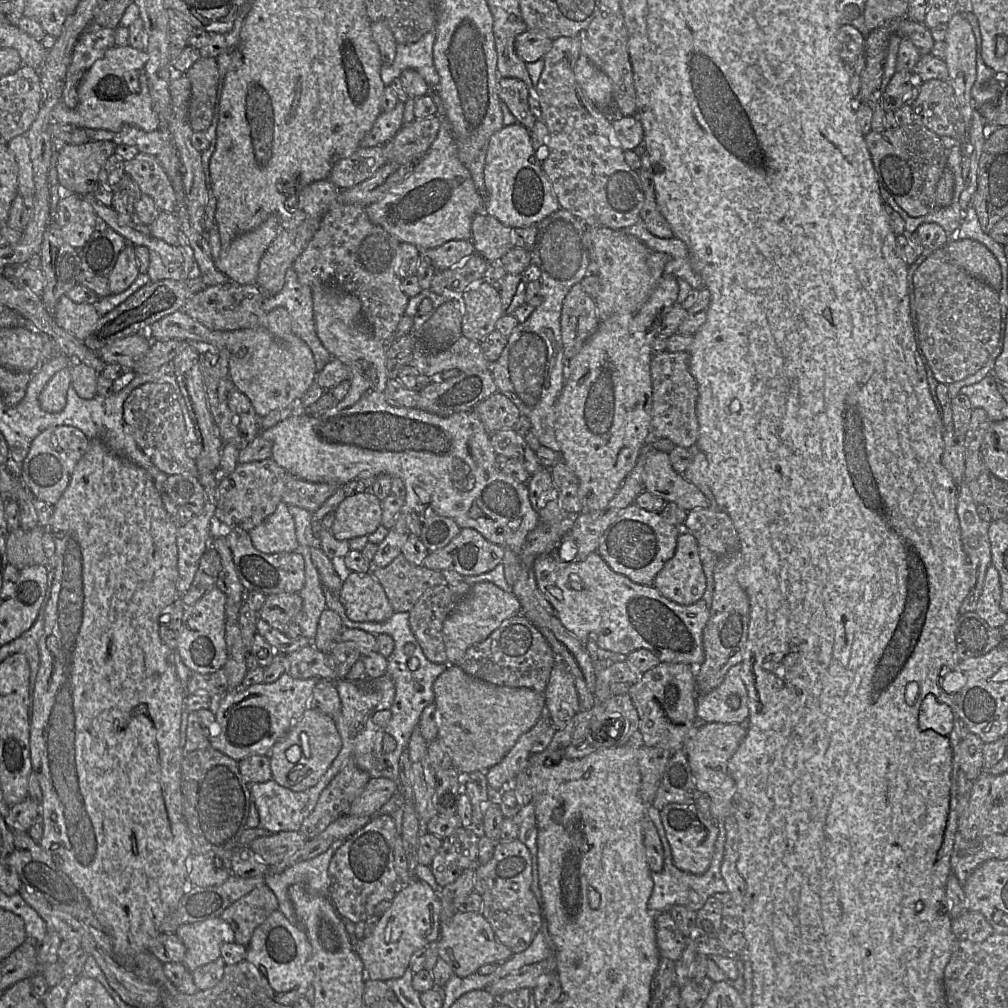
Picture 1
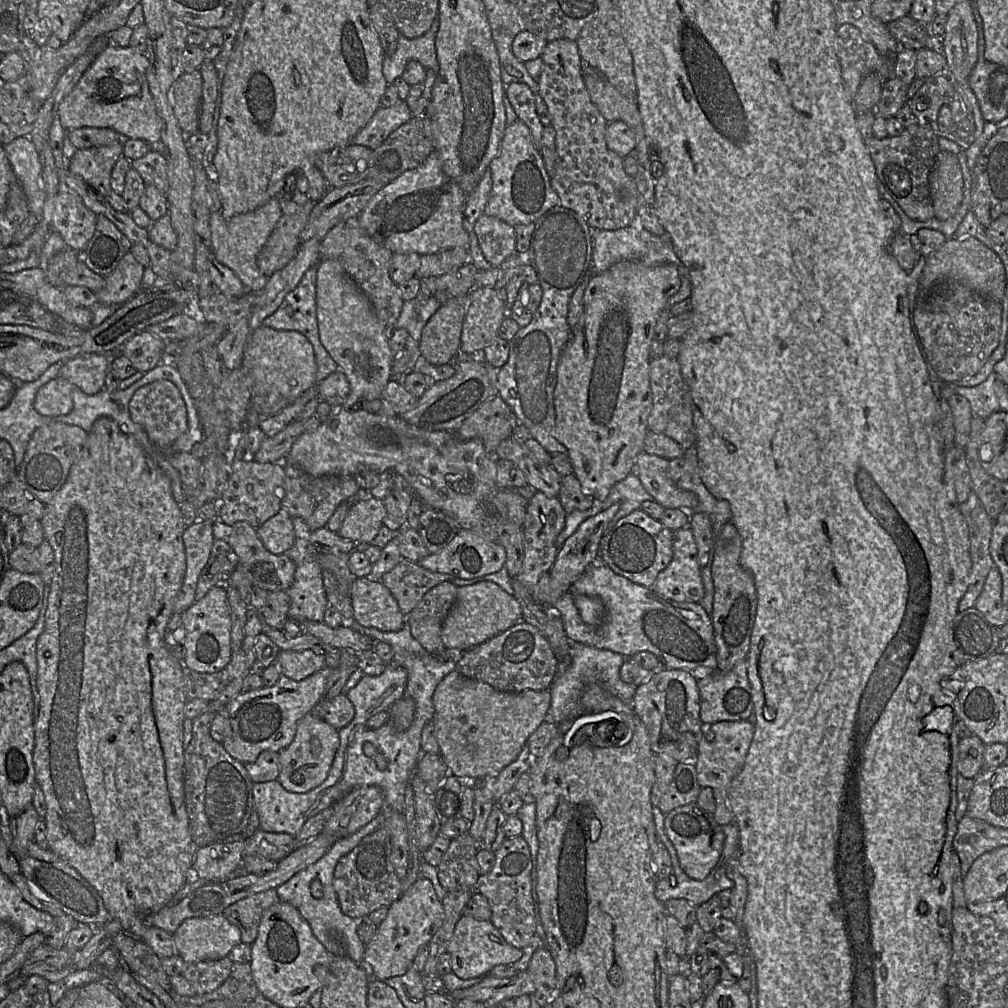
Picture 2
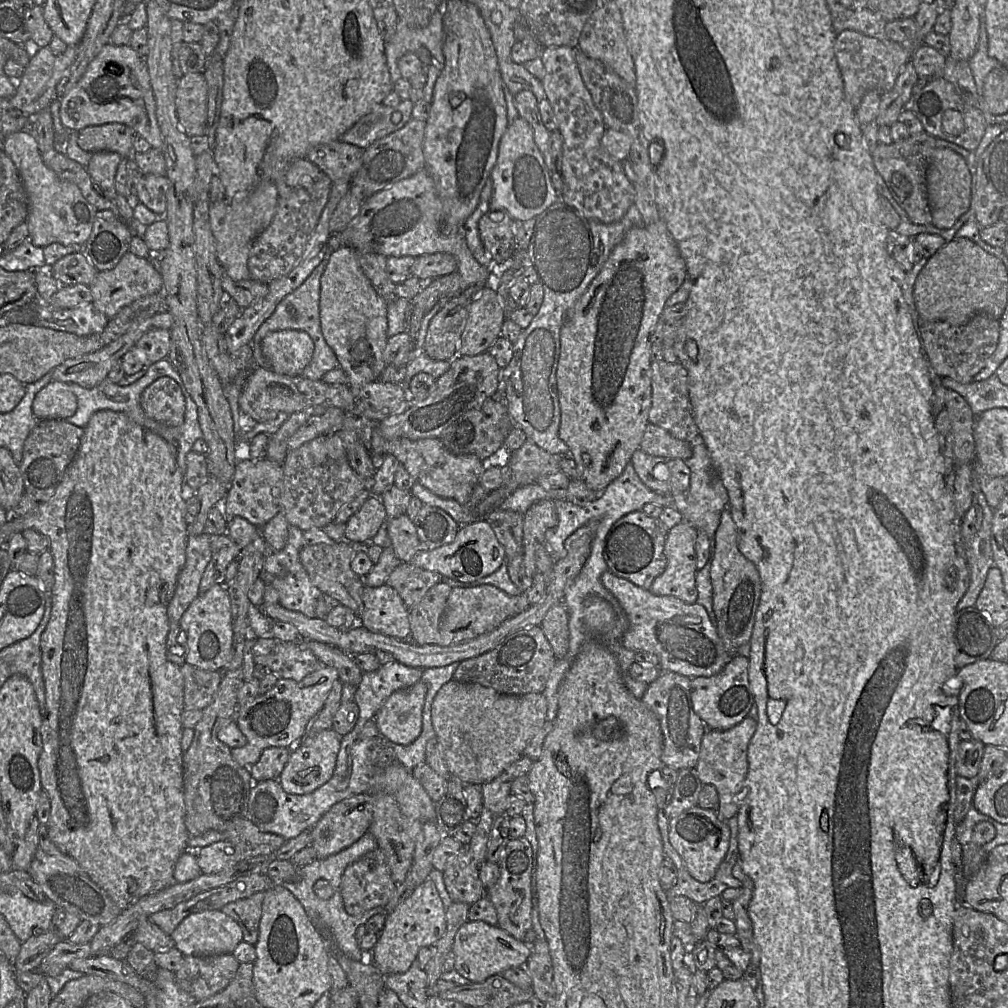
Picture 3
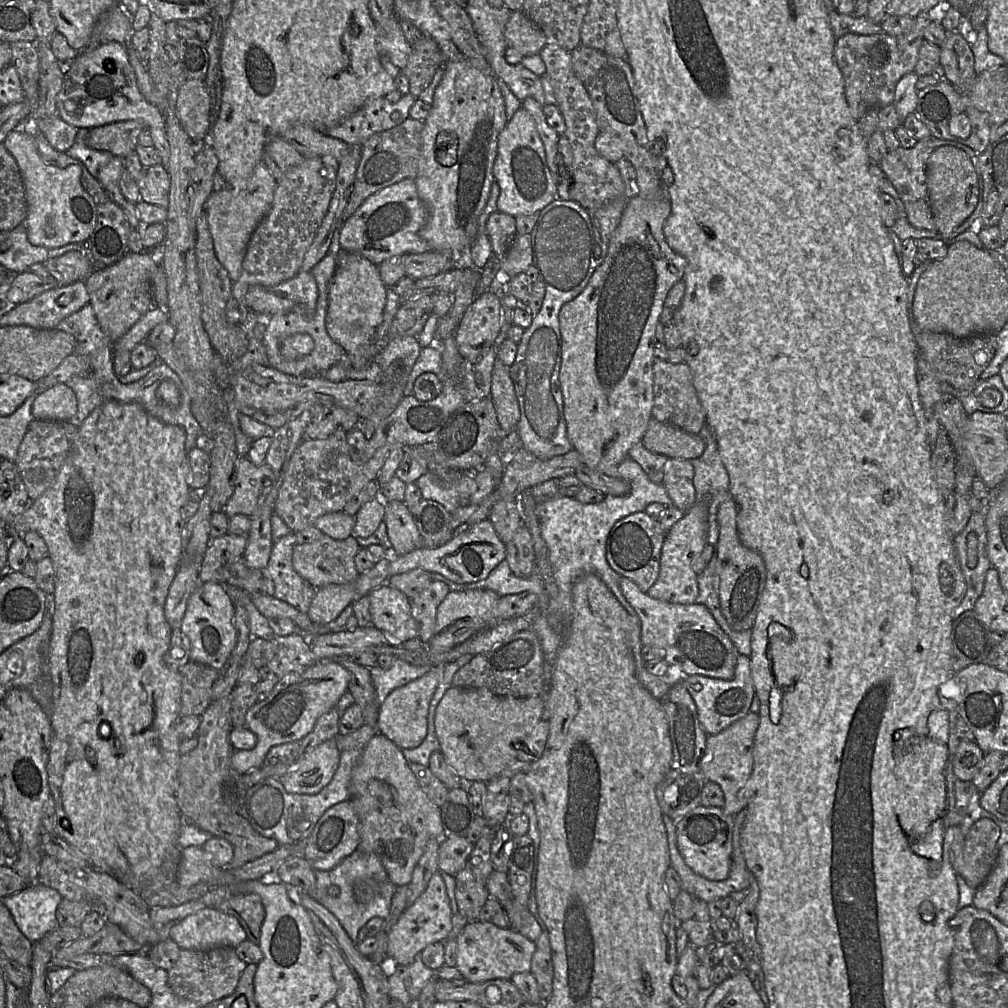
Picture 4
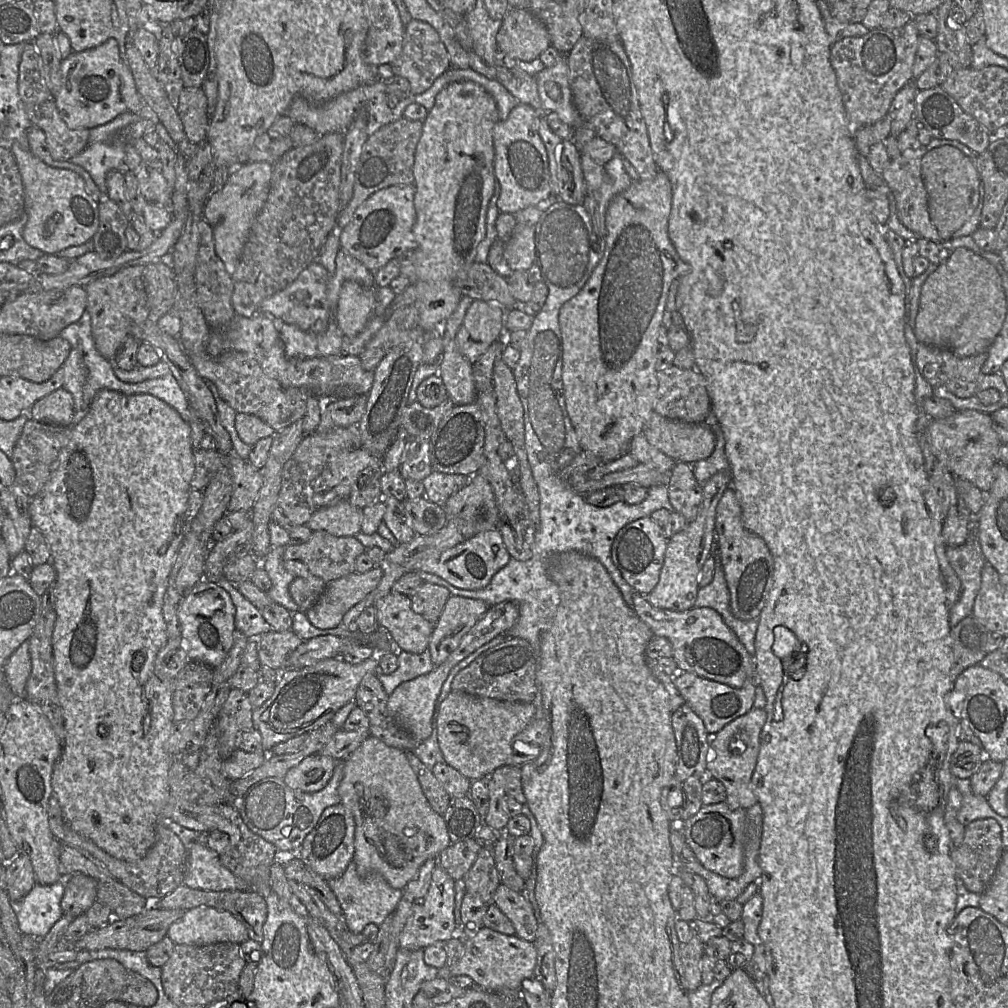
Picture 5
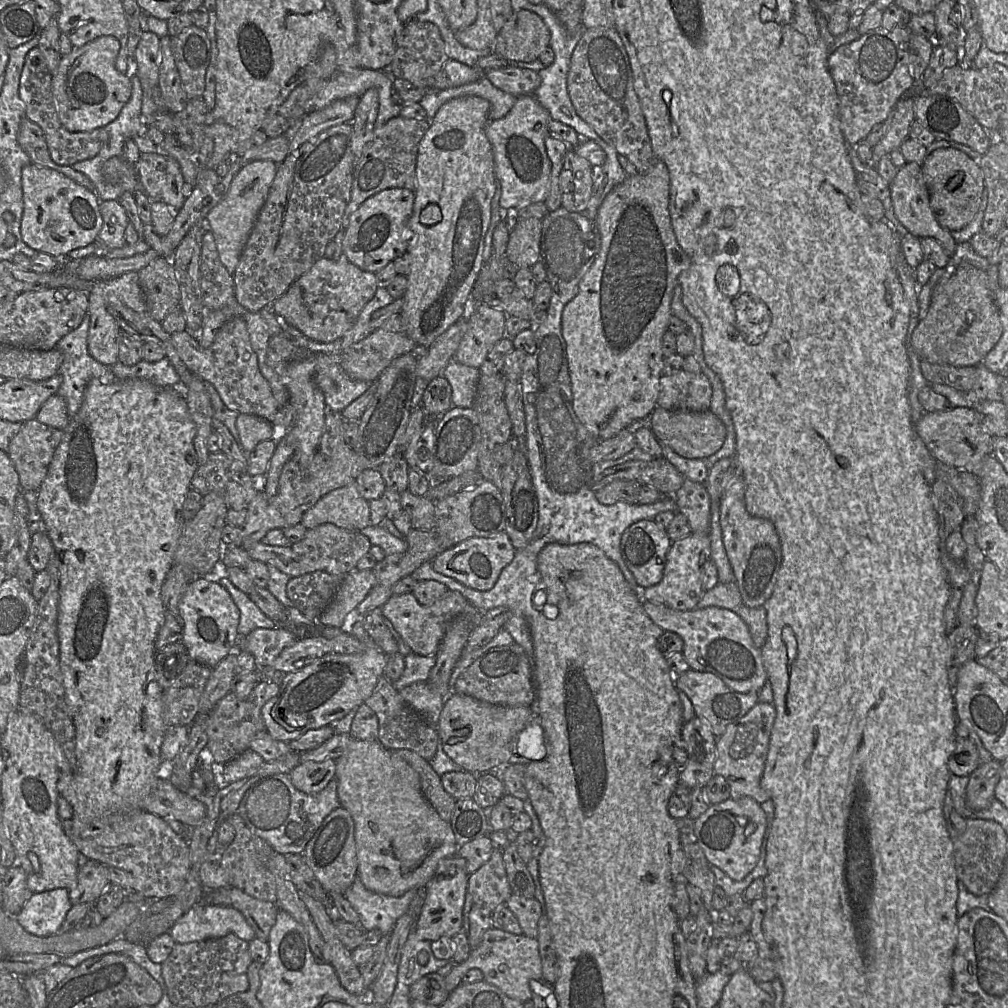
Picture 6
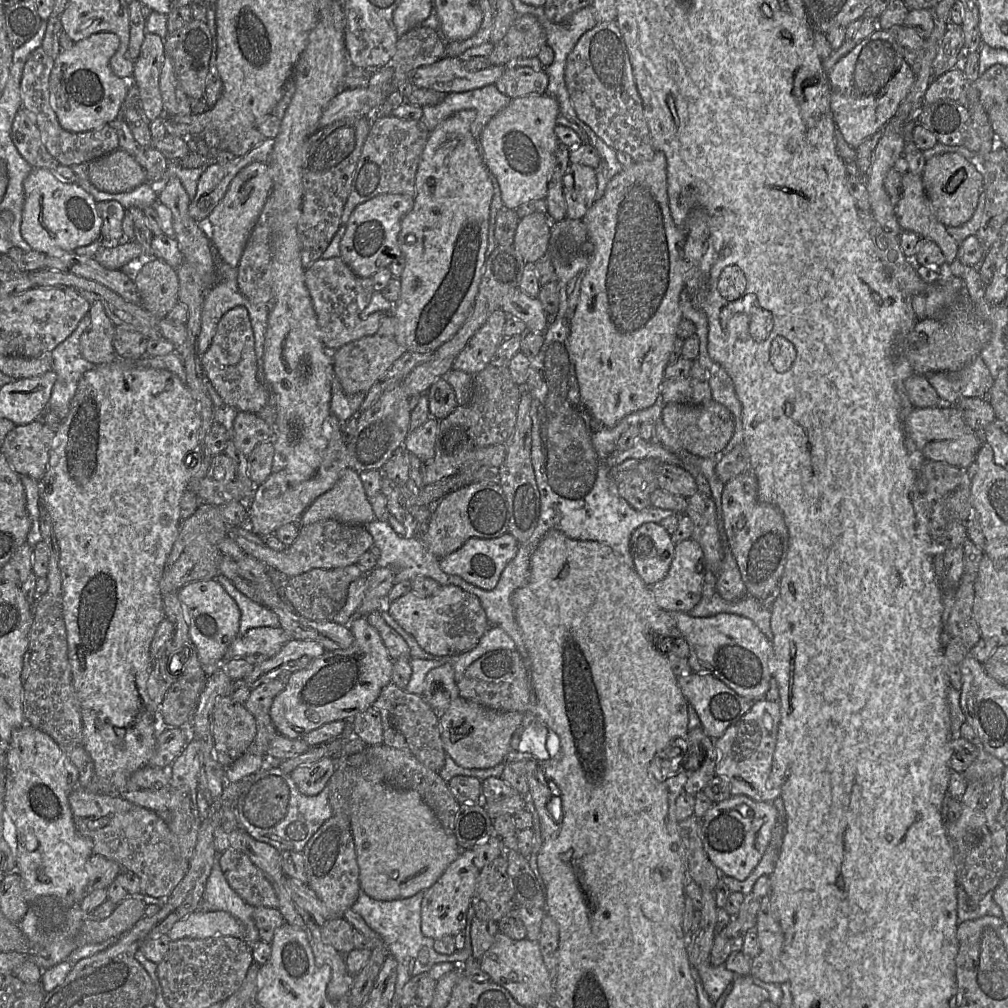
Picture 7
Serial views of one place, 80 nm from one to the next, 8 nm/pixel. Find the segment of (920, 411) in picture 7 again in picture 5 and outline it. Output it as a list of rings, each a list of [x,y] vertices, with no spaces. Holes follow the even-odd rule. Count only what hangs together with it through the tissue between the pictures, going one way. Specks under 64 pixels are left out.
[[[977,410],[956,411],[944,419],[932,419],[927,434],[936,459],[943,462],[956,478],[970,481],[985,494],[991,489],[994,466],[999,462],[998,450],[1002,443],[990,414]]]

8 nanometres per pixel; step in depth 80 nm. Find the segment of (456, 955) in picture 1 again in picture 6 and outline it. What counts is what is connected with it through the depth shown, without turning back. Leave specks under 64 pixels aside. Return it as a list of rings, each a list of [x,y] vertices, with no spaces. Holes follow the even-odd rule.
[[[496,928],[488,929],[480,944],[471,949],[468,958],[453,966],[445,976],[447,990],[451,993],[462,982],[463,976],[470,969],[482,971],[483,981],[498,987],[508,997],[525,1003],[532,998],[531,980],[542,980],[542,965],[536,938],[524,934],[514,935]]]

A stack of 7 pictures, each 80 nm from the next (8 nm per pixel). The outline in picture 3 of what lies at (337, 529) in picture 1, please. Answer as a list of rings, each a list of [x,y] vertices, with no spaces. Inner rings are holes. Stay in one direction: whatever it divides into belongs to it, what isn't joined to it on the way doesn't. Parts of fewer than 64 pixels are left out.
[[[370,496],[345,523],[345,540],[352,544],[370,542],[386,520],[386,509],[380,497]]]

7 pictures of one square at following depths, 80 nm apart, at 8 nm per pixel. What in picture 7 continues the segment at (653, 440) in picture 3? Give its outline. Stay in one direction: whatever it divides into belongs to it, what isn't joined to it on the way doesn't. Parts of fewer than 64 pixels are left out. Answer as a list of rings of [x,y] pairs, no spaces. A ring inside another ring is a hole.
[[[712,399],[699,405],[668,403],[662,410],[662,421],[685,452],[702,458],[720,452],[734,434],[733,415],[724,405]]]

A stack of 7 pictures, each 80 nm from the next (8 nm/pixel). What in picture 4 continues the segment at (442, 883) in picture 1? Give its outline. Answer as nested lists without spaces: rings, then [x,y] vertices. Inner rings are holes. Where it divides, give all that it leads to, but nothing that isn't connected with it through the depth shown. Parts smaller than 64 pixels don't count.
[[[469,863],[454,878],[459,913],[468,921],[477,921],[482,907],[490,898],[486,885],[477,881]]]

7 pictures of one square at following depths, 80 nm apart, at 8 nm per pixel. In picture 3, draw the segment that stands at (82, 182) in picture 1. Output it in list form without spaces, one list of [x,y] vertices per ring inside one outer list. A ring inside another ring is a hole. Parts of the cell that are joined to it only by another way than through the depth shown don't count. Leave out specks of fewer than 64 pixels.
[[[99,151],[85,167],[94,185],[110,200],[118,195],[115,189],[115,174],[122,157],[116,152]]]

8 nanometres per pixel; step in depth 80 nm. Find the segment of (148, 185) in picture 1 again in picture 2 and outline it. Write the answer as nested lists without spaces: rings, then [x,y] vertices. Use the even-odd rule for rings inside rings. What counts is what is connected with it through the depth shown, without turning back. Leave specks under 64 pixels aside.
[[[150,148],[144,156],[132,160],[130,167],[139,173],[145,185],[153,185],[162,194],[167,195],[169,182],[166,160],[159,149]]]

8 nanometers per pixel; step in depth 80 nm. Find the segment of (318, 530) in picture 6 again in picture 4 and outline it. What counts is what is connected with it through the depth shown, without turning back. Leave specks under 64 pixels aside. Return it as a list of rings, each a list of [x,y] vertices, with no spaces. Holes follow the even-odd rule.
[[[323,534],[310,543],[296,544],[292,553],[292,565],[295,571],[316,589],[328,584],[346,584],[354,581],[359,575],[355,567],[355,556],[360,549],[354,536],[335,540]]]

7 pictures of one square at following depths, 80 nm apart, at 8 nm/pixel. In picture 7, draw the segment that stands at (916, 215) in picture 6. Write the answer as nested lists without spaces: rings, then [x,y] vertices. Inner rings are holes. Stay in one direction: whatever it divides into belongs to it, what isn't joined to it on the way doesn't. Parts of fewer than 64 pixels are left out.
[[[910,171],[902,175],[902,194],[895,205],[895,215],[903,230],[911,230],[939,246],[945,257],[945,266],[956,259],[960,245],[937,218],[925,192],[922,176]]]

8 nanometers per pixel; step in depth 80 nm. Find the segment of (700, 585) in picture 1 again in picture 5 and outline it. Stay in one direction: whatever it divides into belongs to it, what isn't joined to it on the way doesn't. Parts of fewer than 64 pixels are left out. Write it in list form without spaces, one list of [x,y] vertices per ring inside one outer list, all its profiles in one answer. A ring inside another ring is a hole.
[[[730,468],[729,471],[712,475],[703,485],[703,499],[696,518],[668,539],[659,581],[649,594],[644,595],[653,606],[673,611],[686,611],[694,607],[699,573],[705,560],[714,554],[716,507],[728,487],[731,487]]]

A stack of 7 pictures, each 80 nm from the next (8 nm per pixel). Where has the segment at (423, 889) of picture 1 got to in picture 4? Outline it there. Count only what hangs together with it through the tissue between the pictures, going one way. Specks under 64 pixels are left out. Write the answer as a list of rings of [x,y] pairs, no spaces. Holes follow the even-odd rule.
[[[438,870],[430,879],[426,890],[411,906],[406,907],[392,927],[388,939],[388,958],[398,965],[409,965],[428,945],[445,942],[452,930],[452,914],[446,885]]]

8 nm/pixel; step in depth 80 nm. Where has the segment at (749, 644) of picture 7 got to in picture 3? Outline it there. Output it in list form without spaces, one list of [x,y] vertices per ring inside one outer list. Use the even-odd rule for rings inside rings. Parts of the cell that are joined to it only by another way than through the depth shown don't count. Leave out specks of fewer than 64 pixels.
[[[611,571],[602,574],[601,582],[618,600],[629,620],[622,645],[635,653],[647,651],[655,654],[663,672],[675,672],[688,678],[712,676],[719,673],[735,655],[726,651],[715,623],[711,622],[702,605],[688,604],[672,596],[654,595]]]

